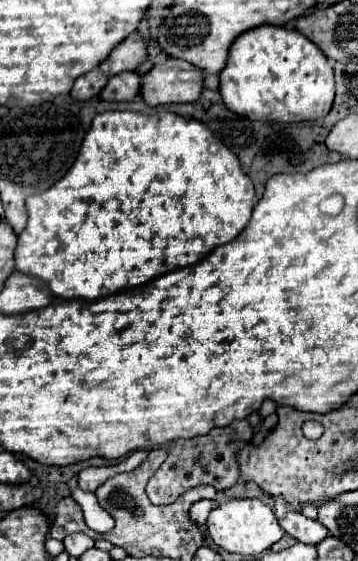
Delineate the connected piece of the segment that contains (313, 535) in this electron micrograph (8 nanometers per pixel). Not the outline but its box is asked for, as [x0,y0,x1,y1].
[280,511,328,545]

